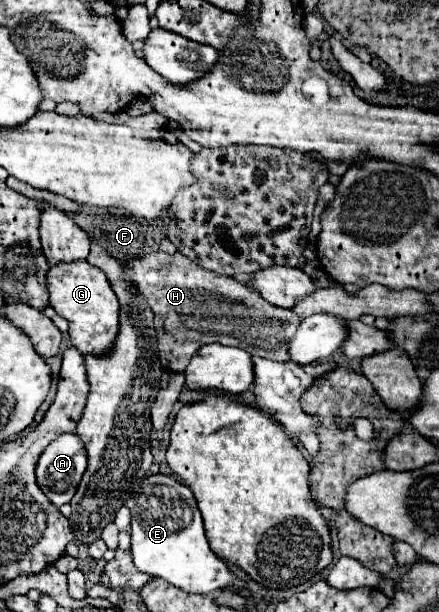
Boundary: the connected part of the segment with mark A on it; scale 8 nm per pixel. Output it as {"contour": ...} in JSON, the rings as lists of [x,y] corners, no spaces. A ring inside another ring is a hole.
{"contour":[[[62,434],[40,454],[36,462],[36,484],[52,504],[62,506],[72,500],[86,464],[88,458],[80,440],[74,434]]]}

